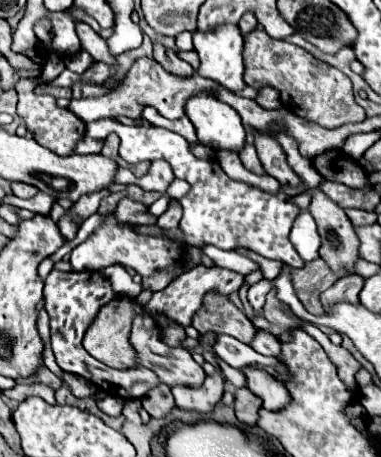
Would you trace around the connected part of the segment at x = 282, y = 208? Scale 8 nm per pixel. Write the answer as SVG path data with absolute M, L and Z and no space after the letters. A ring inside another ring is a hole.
M112 118L96 120L92 124L86 124L86 134L96 140L104 140L110 132L116 132L122 140L120 144L120 156L130 162L142 162L142 160L166 160L172 168L172 174L176 178L182 178L190 184L190 190L186 196L182 196L178 202L182 206L182 220L180 220L180 230L184 232L184 240L188 246L194 248L204 248L208 244L218 246L222 250L232 250L232 248L246 248L252 250L264 258L278 260L290 268L302 268L304 262L298 258L298 252L294 250L288 234L292 228L294 218L298 216L300 208L292 204L290 200L306 190L318 188L324 182L324 176L318 174L314 168L312 160L302 158L298 152L298 144L292 136L288 134L278 134L276 140L282 146L288 166L298 174L300 184L296 188L292 186L280 186L276 194L264 192L256 186L250 186L246 182L236 182L224 174L220 168L218 160L210 158L198 158L194 156L190 144L164 128L154 128L154 126L124 126Z

